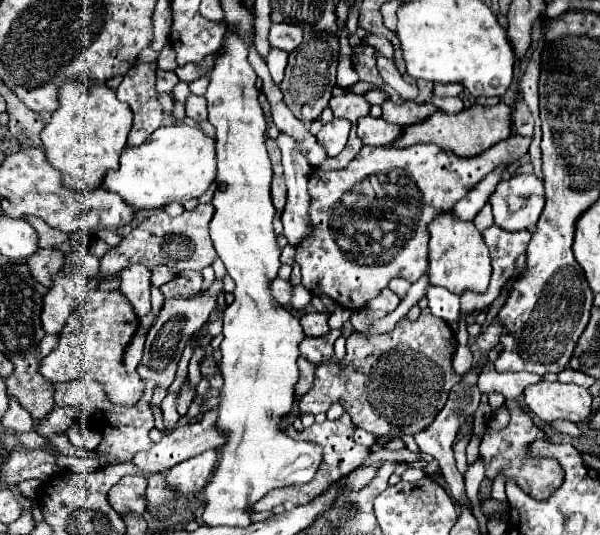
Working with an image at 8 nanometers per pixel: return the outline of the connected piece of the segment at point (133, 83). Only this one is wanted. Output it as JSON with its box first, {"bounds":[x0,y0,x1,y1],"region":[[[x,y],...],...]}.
{"bounds":[116,62,162,146],"region":[[[138,62],[122,84],[116,96],[126,102],[134,112],[134,124],[128,136],[128,146],[142,144],[162,124],[162,106],[156,98],[156,64]]]}

